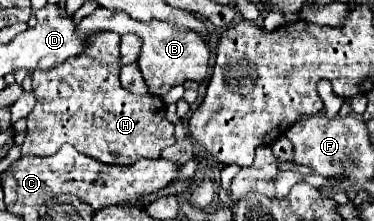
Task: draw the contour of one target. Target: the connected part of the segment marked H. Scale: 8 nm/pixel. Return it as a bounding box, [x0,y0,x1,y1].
[22,31,176,165]

